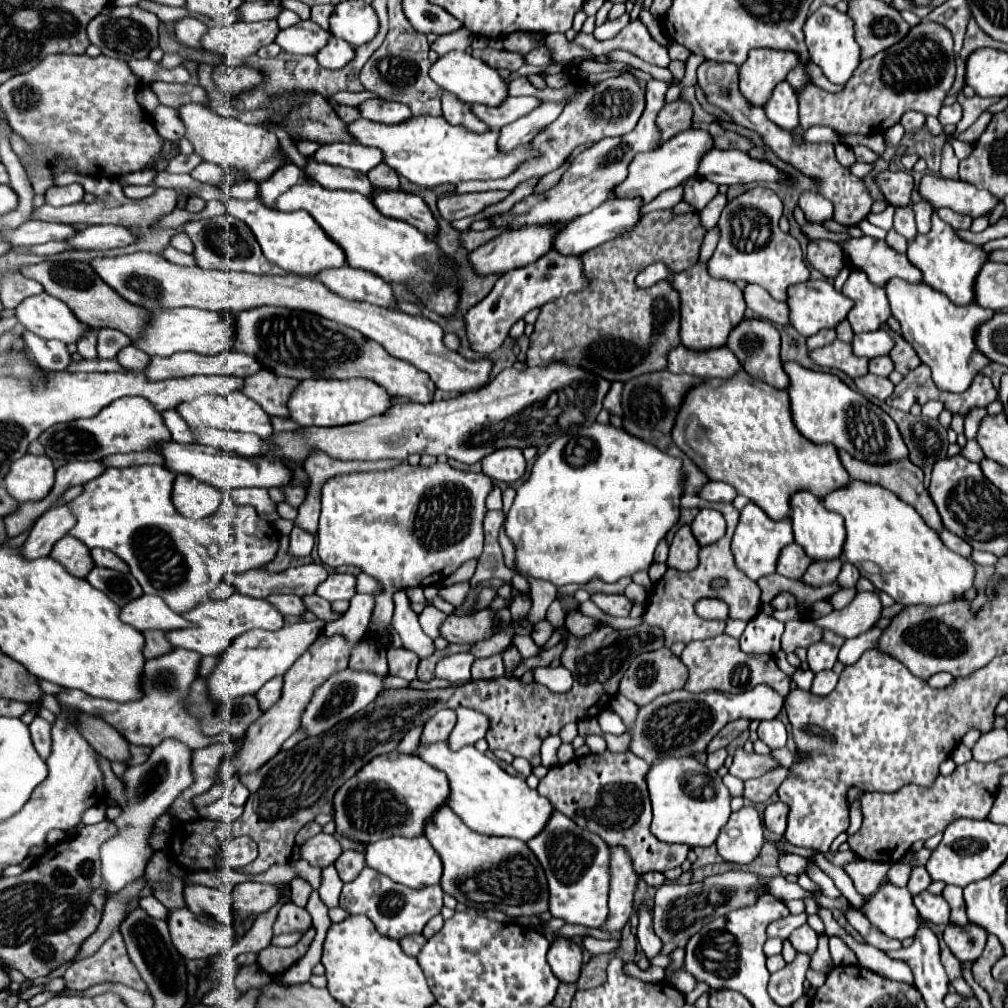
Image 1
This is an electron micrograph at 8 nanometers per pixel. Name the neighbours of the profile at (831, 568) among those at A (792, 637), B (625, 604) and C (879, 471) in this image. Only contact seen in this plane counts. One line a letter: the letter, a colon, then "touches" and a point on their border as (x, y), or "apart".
A: apart
B: apart
C: apart

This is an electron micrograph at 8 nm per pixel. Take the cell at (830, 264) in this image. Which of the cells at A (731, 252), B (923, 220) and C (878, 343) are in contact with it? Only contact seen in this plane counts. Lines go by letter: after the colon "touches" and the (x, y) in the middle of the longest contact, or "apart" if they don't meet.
A: touches (806, 262)
B: apart
C: apart

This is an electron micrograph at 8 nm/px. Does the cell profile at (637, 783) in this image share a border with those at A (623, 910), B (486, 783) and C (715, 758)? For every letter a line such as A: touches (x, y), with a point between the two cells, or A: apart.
A: touches (628, 857)
B: touches (545, 798)
C: apart

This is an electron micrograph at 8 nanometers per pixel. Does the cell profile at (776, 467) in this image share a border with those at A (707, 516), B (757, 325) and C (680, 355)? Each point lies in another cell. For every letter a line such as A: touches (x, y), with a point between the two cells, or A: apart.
A: apart
B: touches (762, 380)
C: touches (721, 378)

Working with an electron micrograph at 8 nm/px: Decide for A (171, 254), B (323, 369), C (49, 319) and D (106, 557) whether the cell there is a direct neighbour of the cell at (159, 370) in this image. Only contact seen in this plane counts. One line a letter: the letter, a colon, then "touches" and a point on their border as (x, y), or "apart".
A: apart
B: touches (249, 354)
C: apart
D: apart

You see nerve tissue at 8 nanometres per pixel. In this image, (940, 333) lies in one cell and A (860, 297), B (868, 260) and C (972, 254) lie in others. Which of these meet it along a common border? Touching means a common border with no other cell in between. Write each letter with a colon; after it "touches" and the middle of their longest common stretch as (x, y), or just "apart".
A: touches (888, 301)
B: touches (901, 278)
C: touches (946, 295)

